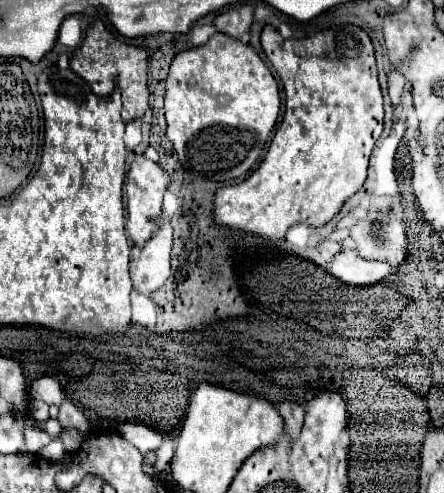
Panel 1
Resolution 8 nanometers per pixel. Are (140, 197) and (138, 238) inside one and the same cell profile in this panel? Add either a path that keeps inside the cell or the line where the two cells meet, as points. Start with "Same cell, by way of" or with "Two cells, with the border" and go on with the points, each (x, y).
Same cell, by way of (137, 217)

